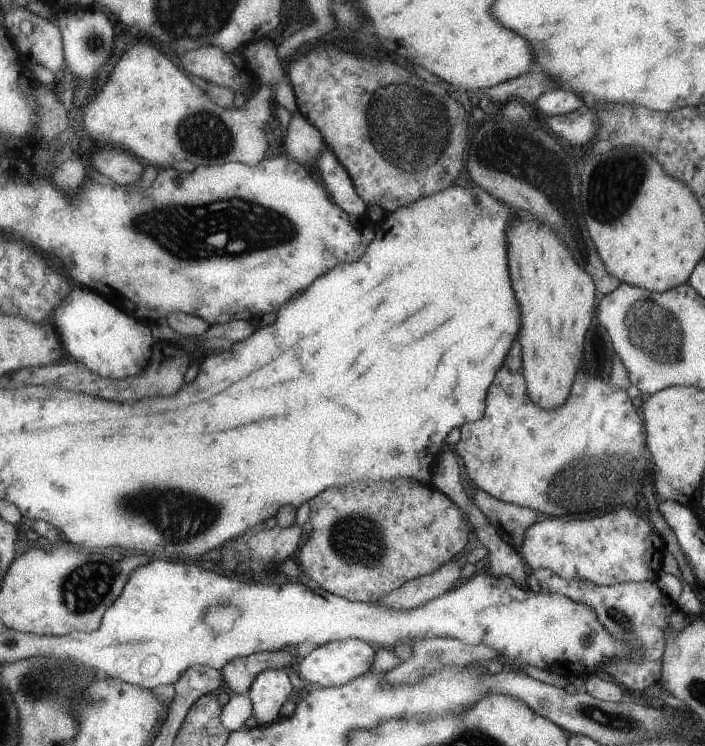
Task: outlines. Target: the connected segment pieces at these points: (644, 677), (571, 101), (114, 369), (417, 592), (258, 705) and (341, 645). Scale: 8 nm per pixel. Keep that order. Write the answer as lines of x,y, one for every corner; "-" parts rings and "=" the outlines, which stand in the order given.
543,568
541,570
527,570
527,578
529,582
526,582
525,586
528,589
539,588
541,594
545,592
551,592
551,594
563,594
565,598
572,600
573,602
579,602
585,604
587,608
595,610
595,614
602,626
606,628
610,634
615,636
619,642
630,643
631,646
635,646
637,652
641,652
639,660
619,660
619,662
607,662
605,666
600,670
600,674
605,677
611,678
618,684
623,684
628,689
645,689
654,683
659,682
661,677
661,656
665,652
666,648
666,627
669,622
669,616
671,612
679,610
676,603
673,602
666,594
659,590
657,582
645,581
645,582
623,582
612,585
597,585
587,580
567,580
565,578
559,578
559,575
555,574
554,571
=
546,89
532,106
545,116
555,116
569,114
583,104
582,96
571,90
=
75,286
75,290
63,298
63,306
55,310
52,321
59,329
69,358
95,375
113,380
134,377
141,374
150,362
151,348
155,344
149,332
150,326
121,312
87,288
83,290
=
457,559
445,562
431,574
421,575
407,581
405,585
399,586
393,593
383,594
376,604
393,606
395,610
411,610
417,606
423,606
427,600
449,591
459,582
461,566
=
265,669
253,679
246,690
251,702
252,715
259,725
270,723
277,714
281,704
291,694
291,684
284,669
=
347,639
342,641
329,641
318,645
303,659
299,659
293,670
304,680
319,684
321,687
332,687
345,684
351,678
364,675
375,657
375,650
367,642
359,639

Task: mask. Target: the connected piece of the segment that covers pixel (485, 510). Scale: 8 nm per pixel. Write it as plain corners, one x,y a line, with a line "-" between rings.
481,489
473,490
471,502
481,510
489,524
497,530
499,538
509,546
520,546
525,528
537,522
534,510
501,502

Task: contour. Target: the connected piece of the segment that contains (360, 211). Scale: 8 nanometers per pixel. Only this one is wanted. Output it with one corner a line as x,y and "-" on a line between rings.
324,149
315,160
315,168
321,176
323,186
330,192
330,198
338,204
347,214
351,216
366,216
366,204
358,193
354,190
350,175
346,169
335,158
335,153
331,149

